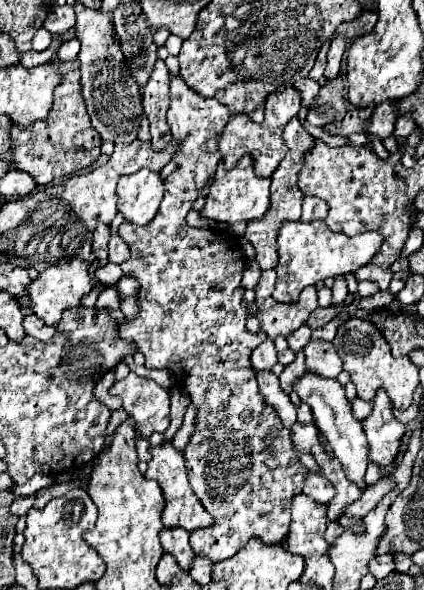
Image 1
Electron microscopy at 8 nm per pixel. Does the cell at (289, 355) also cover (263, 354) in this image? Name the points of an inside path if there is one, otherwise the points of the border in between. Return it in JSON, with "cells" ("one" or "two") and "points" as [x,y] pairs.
{"cells":"two","points":[[274,341],[276,351],[278,352],[278,361]]}

